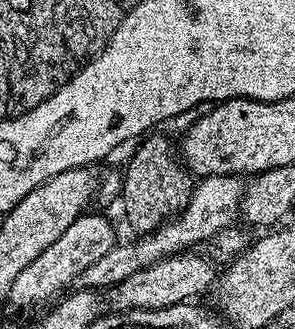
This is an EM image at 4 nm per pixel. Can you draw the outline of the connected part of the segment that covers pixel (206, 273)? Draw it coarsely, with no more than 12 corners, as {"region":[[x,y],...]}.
{"region":[[184,251],[110,285],[110,310],[166,309],[214,288],[214,262]]}

